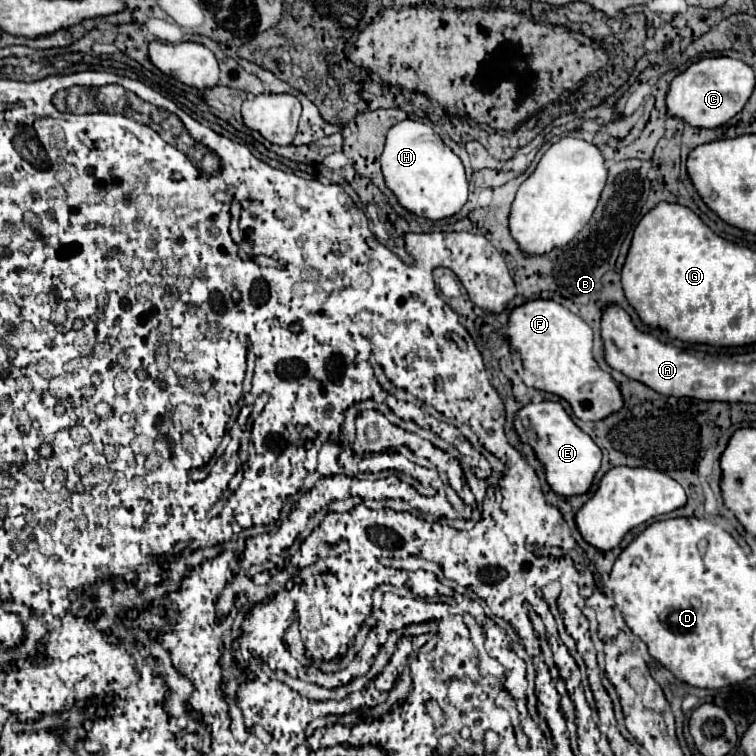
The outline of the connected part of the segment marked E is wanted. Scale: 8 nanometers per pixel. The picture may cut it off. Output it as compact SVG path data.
M541 401L521 407L515 413L513 429L521 443L531 445L537 459L541 459L545 467L545 481L557 495L571 497L589 491L593 477L601 465L601 449L573 423L573 419L557 401Z

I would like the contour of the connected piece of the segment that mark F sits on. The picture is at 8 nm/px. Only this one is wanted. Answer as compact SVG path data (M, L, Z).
M533 299L513 307L507 321L507 339L511 357L521 361L519 375L523 383L563 397L571 405L575 417L599 421L607 417L607 413L619 409L621 393L617 383L593 361L591 327L567 307L545 299Z

